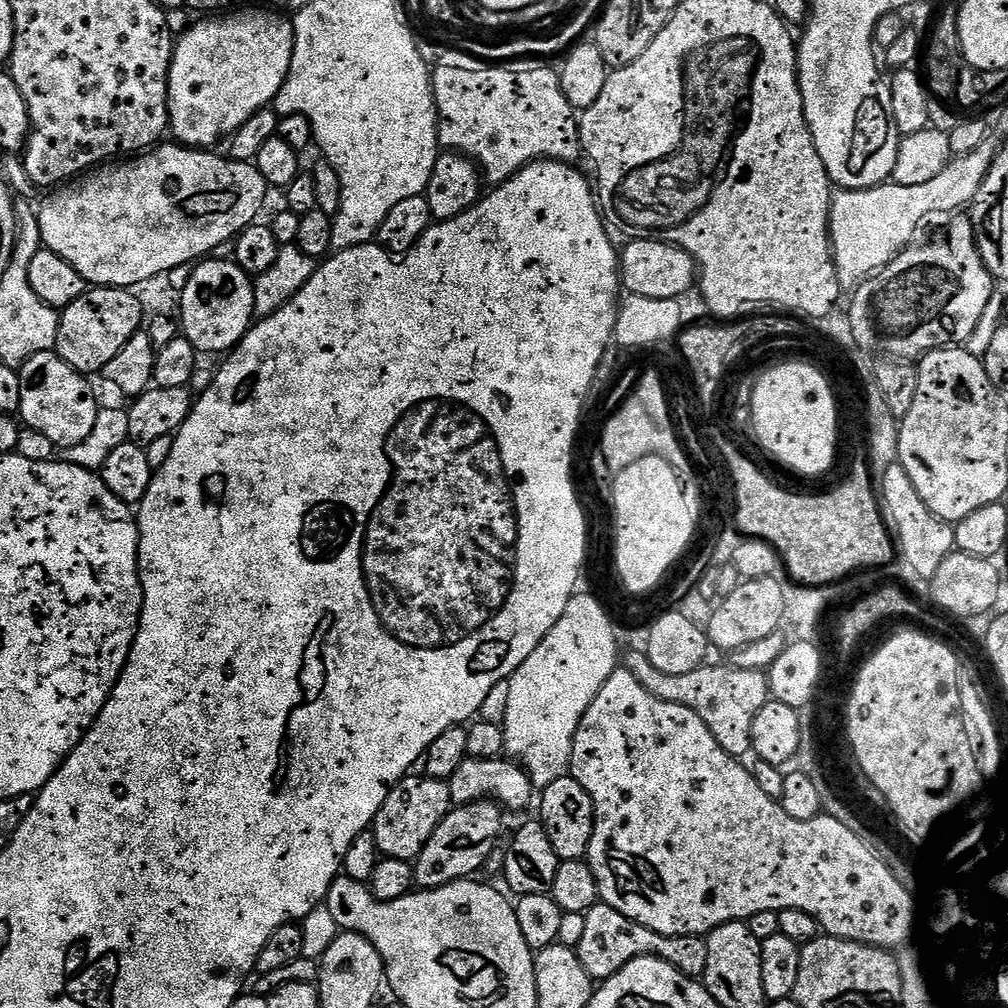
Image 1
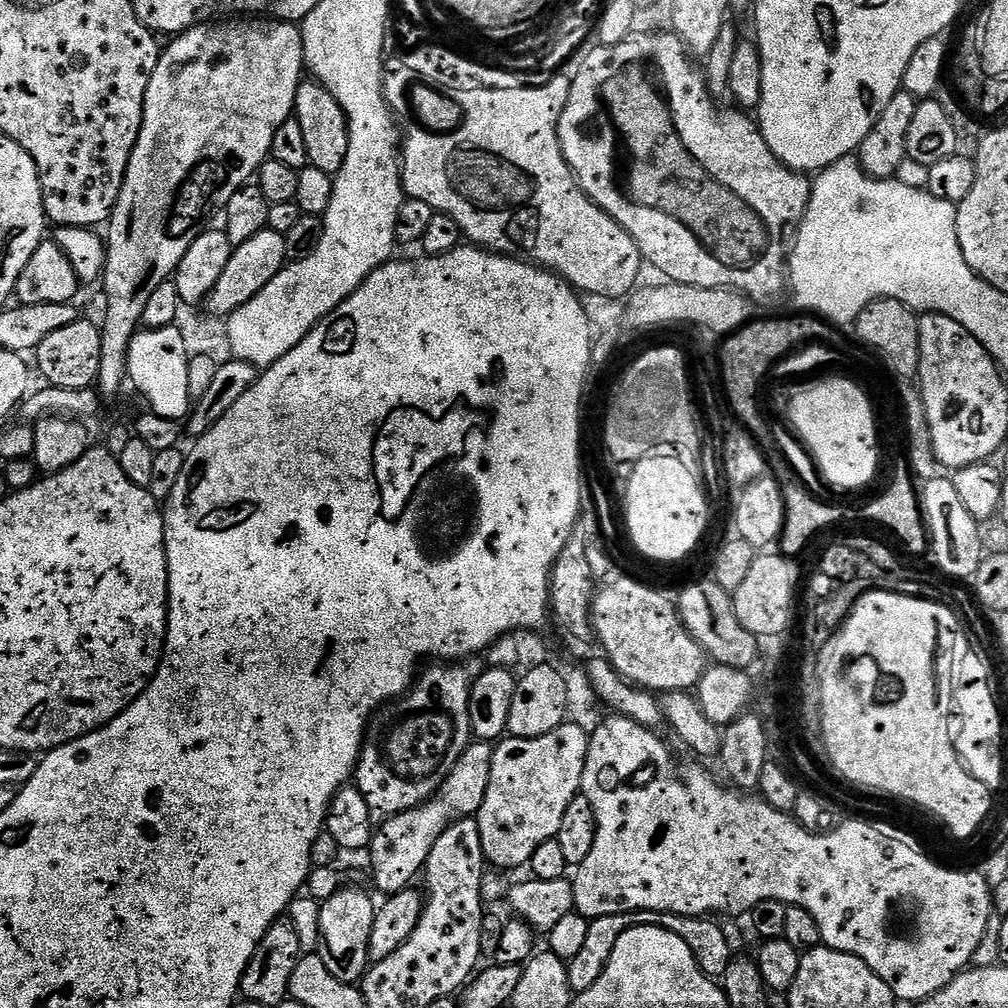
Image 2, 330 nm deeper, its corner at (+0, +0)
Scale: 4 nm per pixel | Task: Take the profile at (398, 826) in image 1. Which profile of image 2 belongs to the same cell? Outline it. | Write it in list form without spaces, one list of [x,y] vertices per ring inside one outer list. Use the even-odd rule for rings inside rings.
[[[473,742],[462,754],[454,770],[444,780],[444,785],[425,804],[414,806],[405,812],[394,814],[383,821],[372,833],[372,880],[385,897],[413,887],[415,876],[419,877],[424,864],[434,850],[434,842],[446,834],[448,827],[458,820],[475,817],[486,798],[486,786],[490,786],[490,766],[493,745],[488,742]]]

